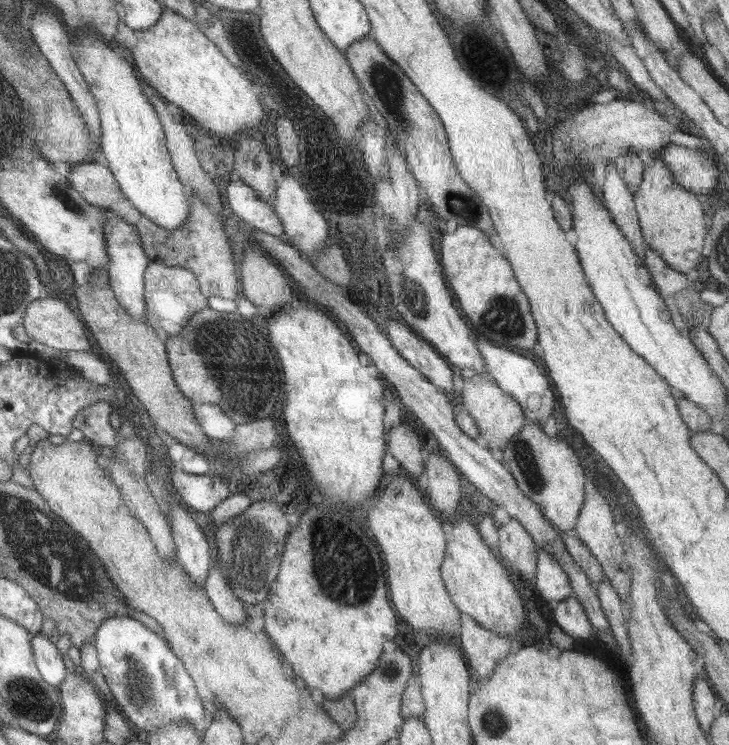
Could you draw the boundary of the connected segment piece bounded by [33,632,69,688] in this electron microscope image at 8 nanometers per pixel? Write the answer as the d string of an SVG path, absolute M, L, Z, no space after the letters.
M41 632L41 634L33 636L33 648L35 648L37 664L39 664L45 680L49 684L53 684L55 688L63 686L69 676L69 670L63 660L65 654L59 650L59 646Z

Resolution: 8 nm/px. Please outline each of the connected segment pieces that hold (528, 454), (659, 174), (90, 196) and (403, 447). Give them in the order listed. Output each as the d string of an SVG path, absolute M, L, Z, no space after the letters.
M531 422L529 426L523 428L521 434L515 436L509 448L503 450L503 460L509 466L509 470L515 474L521 492L529 496L533 504L539 506L541 516L555 528L555 532L561 534L567 554L585 572L587 580L597 590L597 584L603 578L601 564L597 564L597 560L587 552L583 542L571 534L573 528L577 526L577 516L581 516L581 504L585 504L583 502L585 474L573 450L561 438L547 438L541 430L541 424Z
M627 154L619 158L621 176L633 194L635 210L639 216L639 226L645 244L655 250L665 264L681 274L687 274L695 264L697 258L683 258L687 252L701 252L703 248L703 210L701 204L695 200L695 194L685 190L681 184L673 180L673 172L657 158L645 158L643 154Z
M77 164L69 172L71 186L77 188L85 200L99 208L111 208L115 202L125 200L127 194L121 190L115 172L107 164Z
M407 422L395 424L391 428L391 454L399 462L403 474L407 474L413 480L419 480L425 472L425 460L423 460L423 442L413 426Z

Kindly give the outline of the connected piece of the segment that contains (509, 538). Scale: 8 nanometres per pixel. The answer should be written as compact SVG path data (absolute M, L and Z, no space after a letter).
M519 518L499 528L499 556L517 570L521 578L535 578L537 570L537 552L539 548L533 542L533 536L519 524Z

